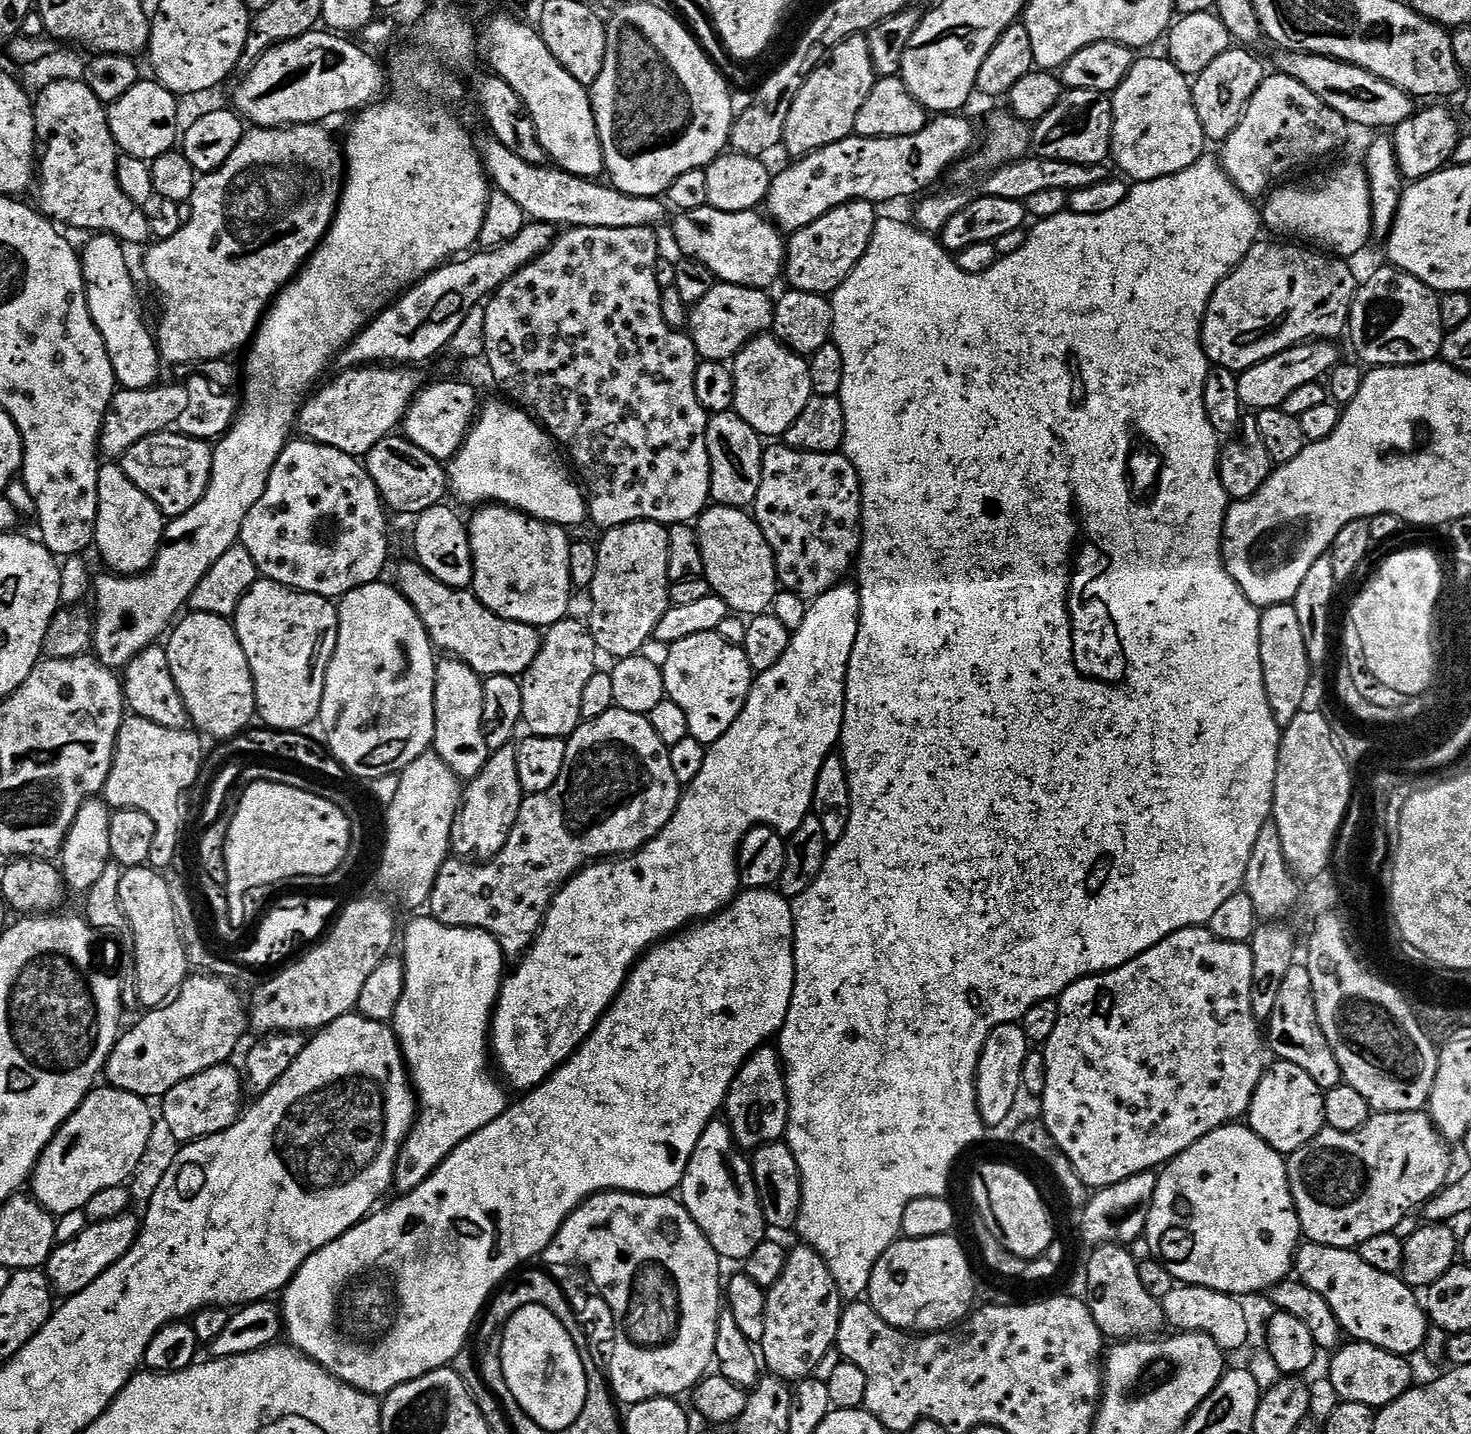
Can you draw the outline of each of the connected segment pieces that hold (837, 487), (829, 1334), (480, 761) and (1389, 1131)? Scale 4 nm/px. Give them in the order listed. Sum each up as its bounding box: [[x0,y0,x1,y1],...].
[[754,446,862,598],[758,1246,842,1382],[434,658,490,782],[1286,1111,1452,1250]]

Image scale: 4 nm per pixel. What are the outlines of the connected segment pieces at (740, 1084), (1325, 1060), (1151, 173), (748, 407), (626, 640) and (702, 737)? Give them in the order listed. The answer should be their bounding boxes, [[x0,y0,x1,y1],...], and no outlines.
[[722,1047,788,1150],[1266,962,1342,1090],[1111,56,1206,181],[730,353,813,440],[586,520,670,658],[662,632,754,746]]

